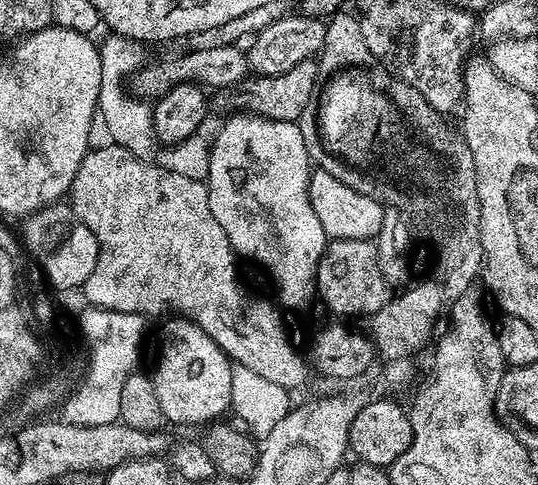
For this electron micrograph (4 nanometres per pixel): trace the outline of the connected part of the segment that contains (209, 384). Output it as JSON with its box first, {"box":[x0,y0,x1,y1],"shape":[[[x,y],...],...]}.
{"box":[151,317,234,424],"shape":[[[169,317],[165,323],[165,331],[169,336],[157,355],[157,368],[151,371],[151,378],[155,385],[155,393],[159,396],[159,405],[163,405],[166,420],[173,423],[201,423],[208,424],[222,418],[224,411],[231,407],[231,377],[234,364],[225,350],[206,333],[198,323],[188,317]]]}

